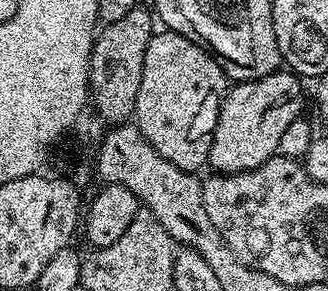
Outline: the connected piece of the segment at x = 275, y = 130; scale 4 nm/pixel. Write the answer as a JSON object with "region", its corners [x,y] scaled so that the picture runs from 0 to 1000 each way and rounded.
{"region":[[[869,234],[762,282],[701,292],[649,443],[634,567],[668,598],[726,598],[790,577],[790,564],[835,540],[863,450],[887,412],[921,402],[918,292],[921,271]]]}

